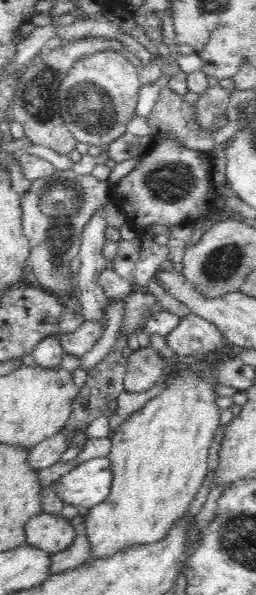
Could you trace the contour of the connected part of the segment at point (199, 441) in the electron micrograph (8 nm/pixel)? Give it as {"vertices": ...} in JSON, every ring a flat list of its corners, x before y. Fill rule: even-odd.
{"vertices":[[181,367,171,370,169,375,168,388,146,403,141,410,134,412,111,437,111,451,108,455,112,461,113,481,110,494,104,502,89,508,83,517,86,529,84,534,90,545,87,564,113,558,136,549,136,546,162,542,186,514,209,470,208,450,212,446,222,412,214,404,216,395,210,389,210,383,217,383,217,380,211,374,211,368,205,374,206,380,190,375]]}

